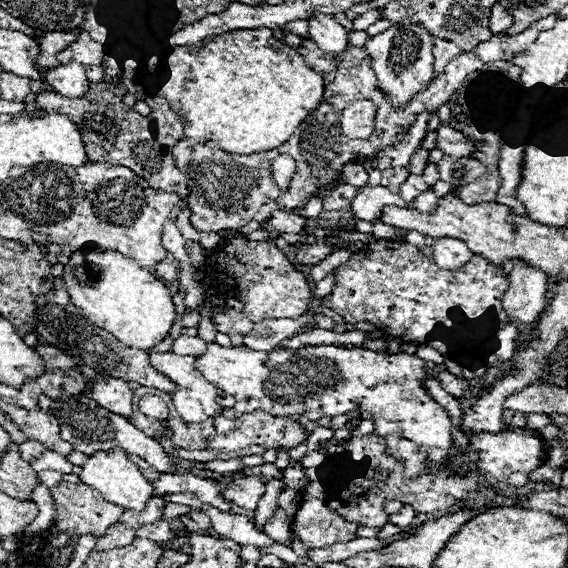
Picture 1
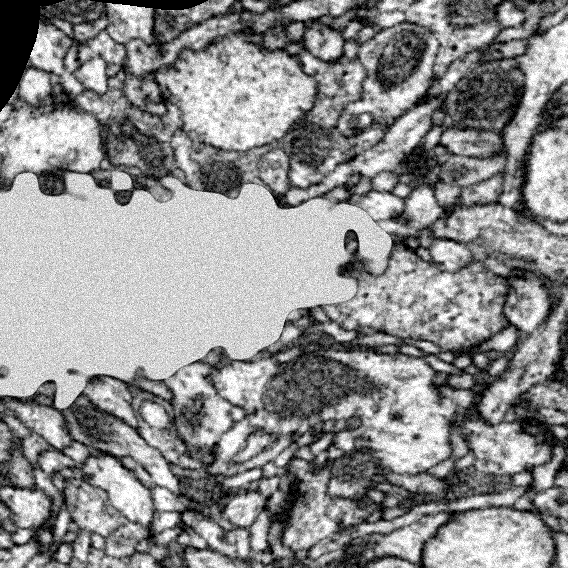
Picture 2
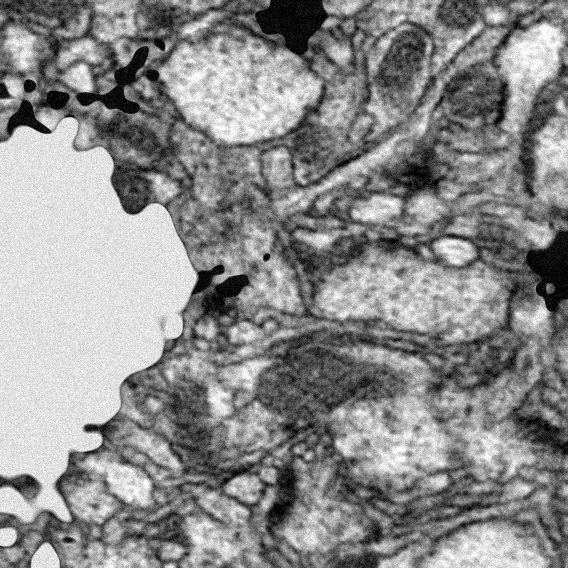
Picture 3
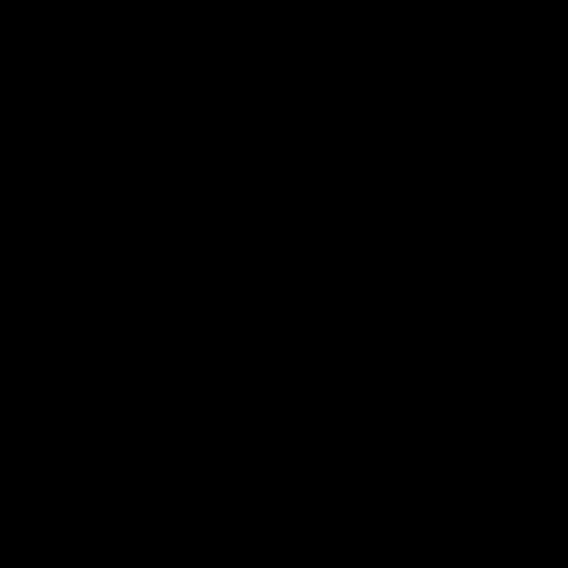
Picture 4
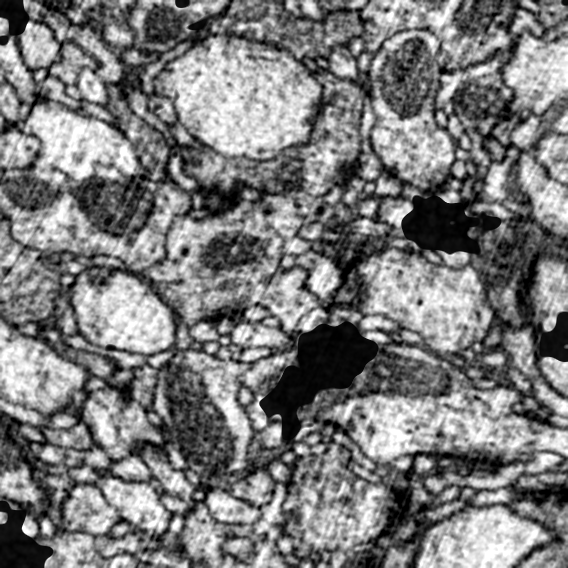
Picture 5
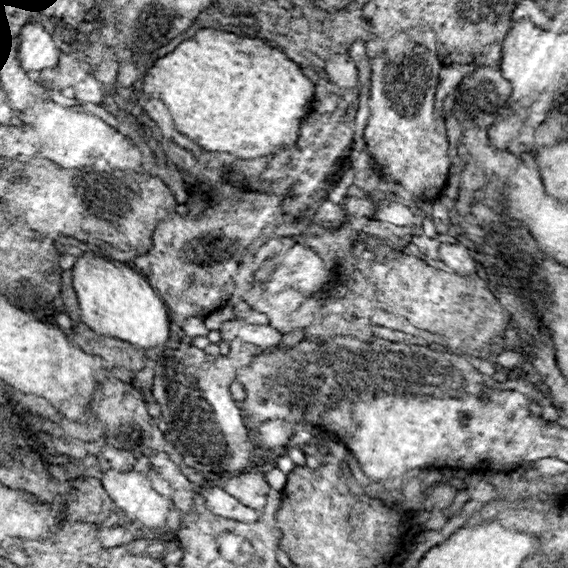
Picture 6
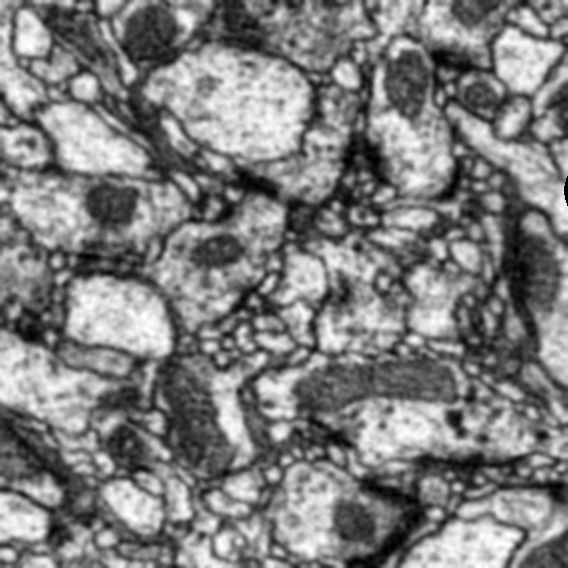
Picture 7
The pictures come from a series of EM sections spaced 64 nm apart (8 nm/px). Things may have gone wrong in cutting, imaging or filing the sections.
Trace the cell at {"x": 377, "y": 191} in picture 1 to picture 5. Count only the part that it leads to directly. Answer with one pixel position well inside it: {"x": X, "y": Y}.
{"x": 400, "y": 212}

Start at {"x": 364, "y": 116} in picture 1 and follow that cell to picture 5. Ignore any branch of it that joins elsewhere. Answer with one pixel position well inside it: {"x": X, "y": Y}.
{"x": 410, "y": 146}

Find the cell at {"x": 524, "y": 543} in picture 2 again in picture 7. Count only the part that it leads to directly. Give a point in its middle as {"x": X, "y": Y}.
{"x": 465, "y": 559}

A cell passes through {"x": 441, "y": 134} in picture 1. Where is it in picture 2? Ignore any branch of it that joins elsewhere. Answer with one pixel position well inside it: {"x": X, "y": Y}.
{"x": 460, "y": 143}

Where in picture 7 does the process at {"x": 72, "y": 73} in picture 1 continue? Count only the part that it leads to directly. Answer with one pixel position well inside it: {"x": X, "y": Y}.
{"x": 85, "y": 88}

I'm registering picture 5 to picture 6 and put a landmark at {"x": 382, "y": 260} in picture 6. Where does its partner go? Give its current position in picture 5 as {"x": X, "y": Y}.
{"x": 387, "y": 263}

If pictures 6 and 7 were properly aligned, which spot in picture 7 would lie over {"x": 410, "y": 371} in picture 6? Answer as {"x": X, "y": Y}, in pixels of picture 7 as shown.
{"x": 408, "y": 379}

